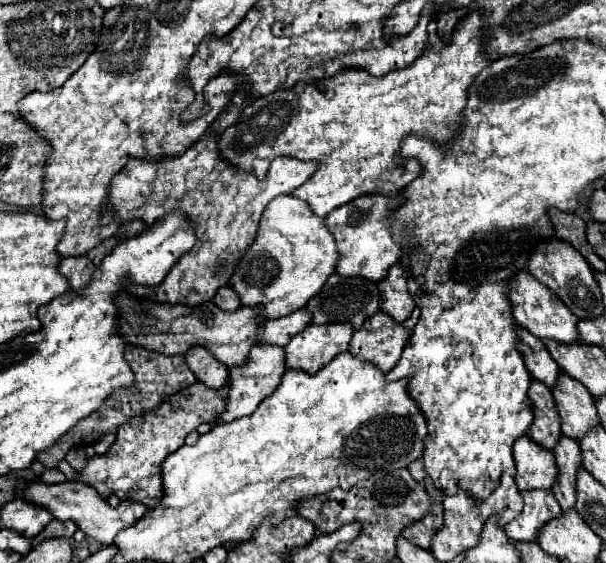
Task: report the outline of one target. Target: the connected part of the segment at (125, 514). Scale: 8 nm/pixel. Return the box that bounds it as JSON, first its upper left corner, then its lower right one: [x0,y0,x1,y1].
[20,479,146,545]

